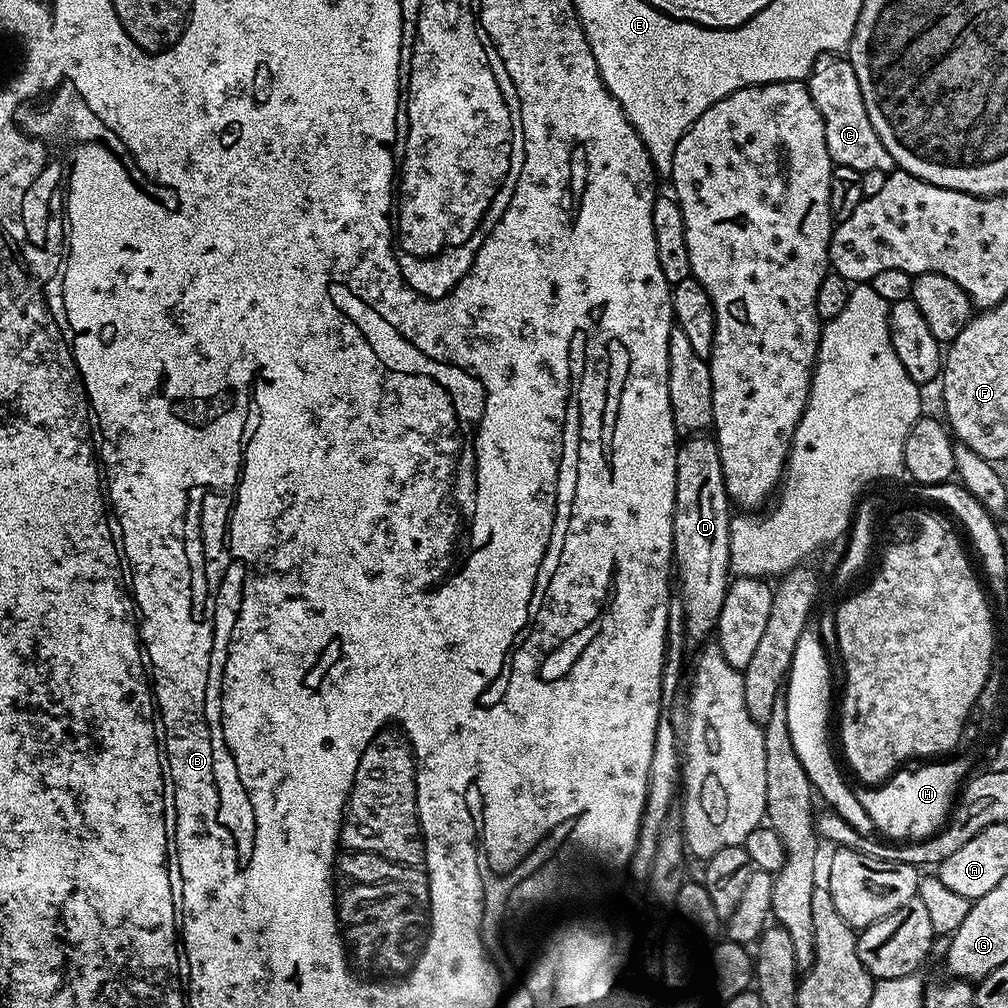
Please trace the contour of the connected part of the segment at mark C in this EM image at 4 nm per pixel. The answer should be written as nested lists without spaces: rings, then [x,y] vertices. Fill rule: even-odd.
[[[840,54],[825,55],[817,60],[806,83],[810,98],[814,98],[814,106],[818,106],[818,114],[822,114],[826,150],[830,150],[833,165],[850,166],[862,174],[870,170],[889,173],[896,168],[890,150],[882,146],[882,138],[878,138],[870,114],[866,114],[862,86],[858,86],[858,74],[854,74],[854,66],[848,59]]]

